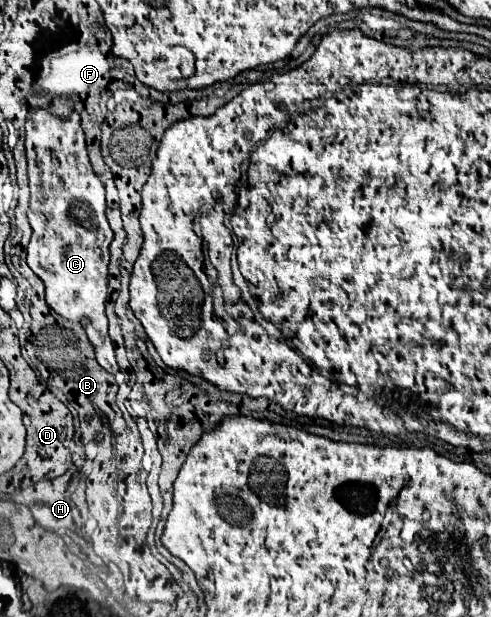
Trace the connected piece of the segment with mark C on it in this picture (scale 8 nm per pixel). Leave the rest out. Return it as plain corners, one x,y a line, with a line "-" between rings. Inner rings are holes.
35,110
25,124
25,148
29,164
29,188
31,188
31,206
29,206
29,224
33,236
27,246
27,264
43,280
47,304
63,318
77,320
83,324
93,348
97,362
111,374
119,372
115,360
115,346
107,336
107,264
109,264
109,244
113,240
113,230
105,218
105,188
95,176
85,148
83,130
79,126
79,114
73,112
71,118
63,120
45,110

